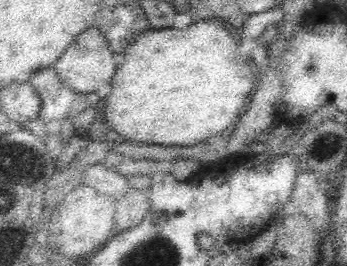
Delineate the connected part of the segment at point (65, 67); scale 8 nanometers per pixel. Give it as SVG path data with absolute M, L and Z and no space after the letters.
M95 25L90 27L90 29L86 29L74 43L70 43L70 47L66 47L66 53L52 67L62 84L70 87L72 91L85 94L90 93L90 91L96 92L96 89L104 81L112 79L118 65L114 63L114 53L110 49L110 43Z

